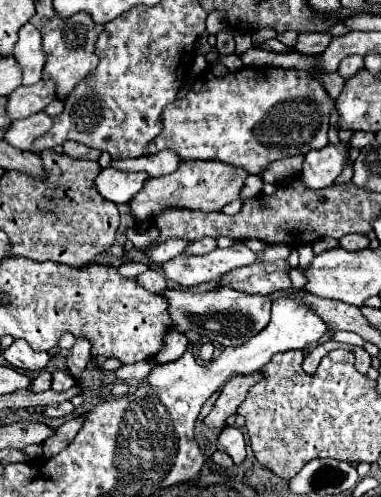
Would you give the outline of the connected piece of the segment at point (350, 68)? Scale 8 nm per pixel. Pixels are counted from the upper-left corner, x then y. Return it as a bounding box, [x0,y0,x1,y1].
[337,55,365,79]

